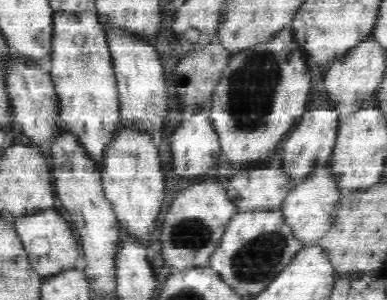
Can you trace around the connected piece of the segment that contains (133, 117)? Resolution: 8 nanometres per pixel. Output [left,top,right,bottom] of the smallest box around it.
[106,30,169,143]

